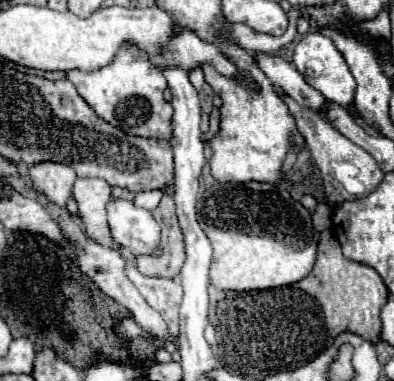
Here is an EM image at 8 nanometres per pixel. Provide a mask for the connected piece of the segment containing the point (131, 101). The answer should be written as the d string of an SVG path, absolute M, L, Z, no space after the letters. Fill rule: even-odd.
M126 45L118 51L116 59L94 73L68 73L68 79L74 83L84 101L114 127L122 127L124 133L138 137L172 137L172 105L162 97L166 79L158 69L154 69L138 47Z

